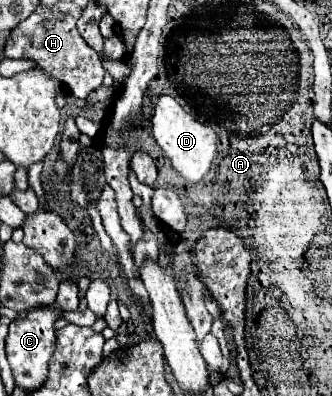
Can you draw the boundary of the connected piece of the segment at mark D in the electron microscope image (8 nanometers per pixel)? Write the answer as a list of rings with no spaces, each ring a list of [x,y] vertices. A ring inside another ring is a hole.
[[[160,95],[154,105],[152,133],[156,143],[162,147],[164,155],[172,161],[172,167],[190,183],[204,179],[210,171],[216,155],[216,131],[200,123],[192,113],[188,113],[172,95]]]

